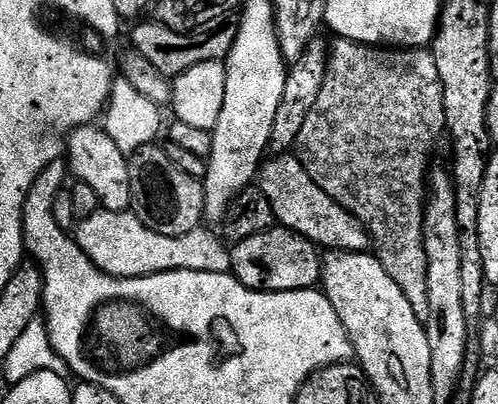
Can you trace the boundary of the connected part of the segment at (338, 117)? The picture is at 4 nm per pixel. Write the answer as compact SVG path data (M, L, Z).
M336 38L329 47L327 72L321 85L321 93L317 93L317 101L313 101L313 109L309 109L309 117L305 117L305 125L301 128L301 137L297 137L293 151L301 161L305 173L313 177L313 181L337 205L341 205L354 215L357 221L367 229L371 239L371 247L376 259L385 265L385 273L401 285L401 293L413 305L413 313L418 319L424 320L429 313L429 285L427 284L427 258L425 257L425 245L423 244L423 205L427 198L427 177L429 174L429 162L427 154L431 146L438 141L439 135L445 131L445 105L443 104L443 90L441 89L441 77L437 77L437 61L427 49L388 49L386 47L368 47L366 43L354 43L348 39Z

